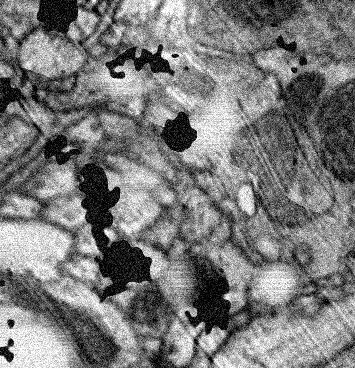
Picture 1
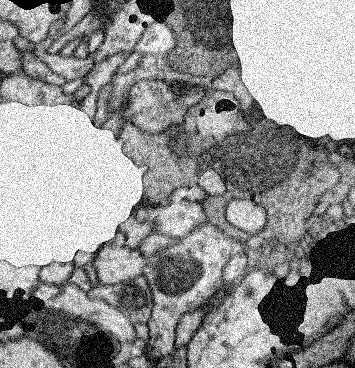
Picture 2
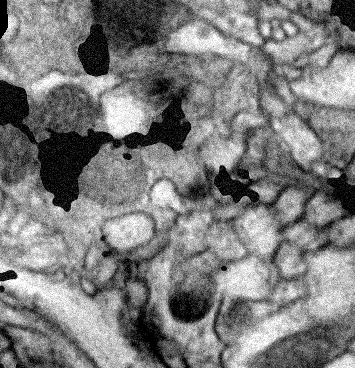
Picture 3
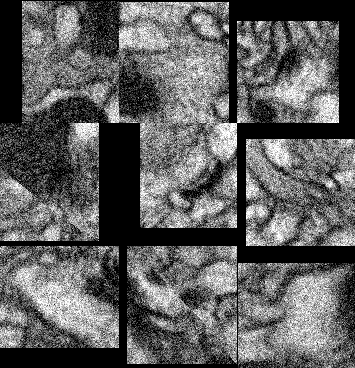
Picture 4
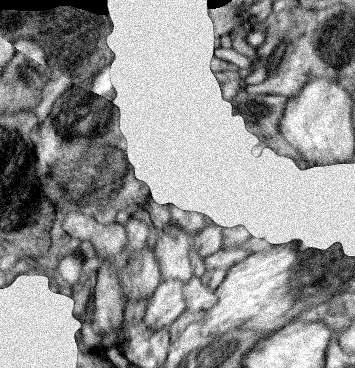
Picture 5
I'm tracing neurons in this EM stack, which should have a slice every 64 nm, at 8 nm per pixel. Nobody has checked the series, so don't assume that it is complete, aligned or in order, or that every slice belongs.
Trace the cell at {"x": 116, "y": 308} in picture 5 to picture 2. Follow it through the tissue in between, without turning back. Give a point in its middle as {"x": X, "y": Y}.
{"x": 179, "y": 216}

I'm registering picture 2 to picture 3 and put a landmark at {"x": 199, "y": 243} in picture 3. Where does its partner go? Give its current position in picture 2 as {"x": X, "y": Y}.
{"x": 175, "y": 228}

